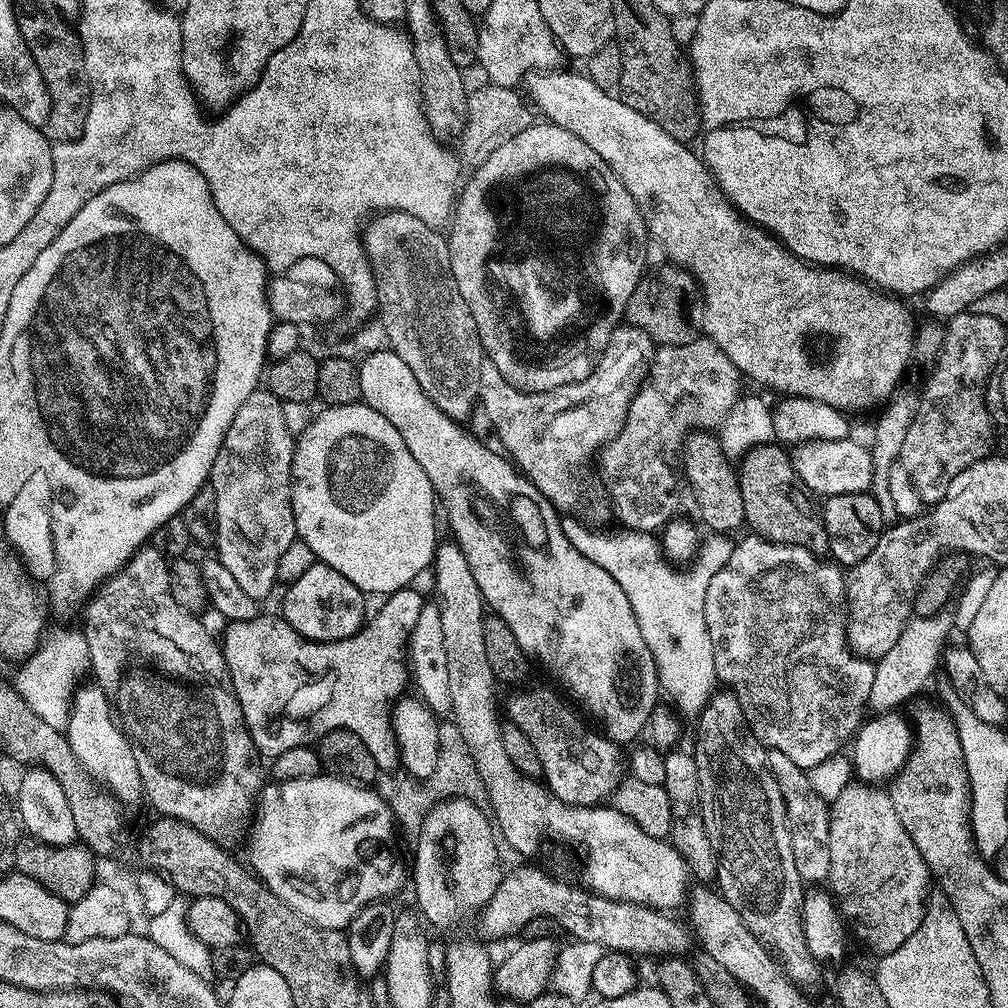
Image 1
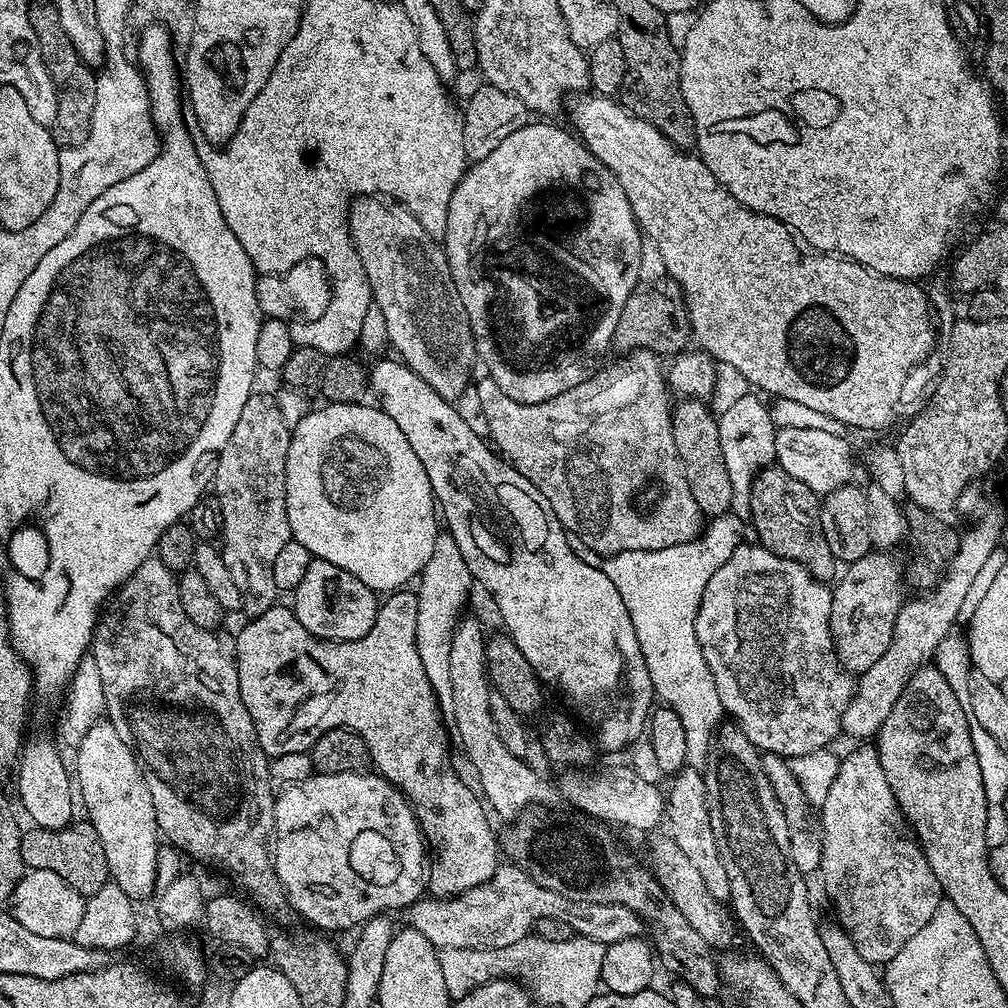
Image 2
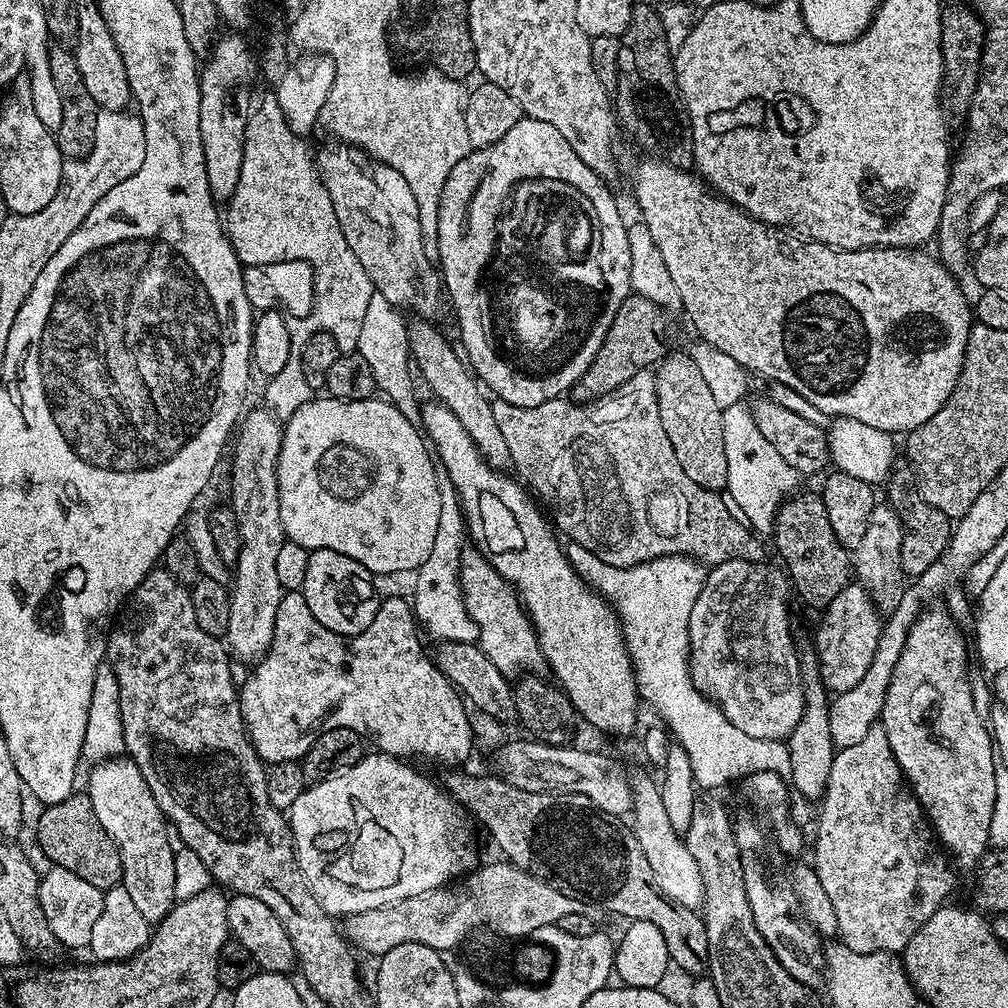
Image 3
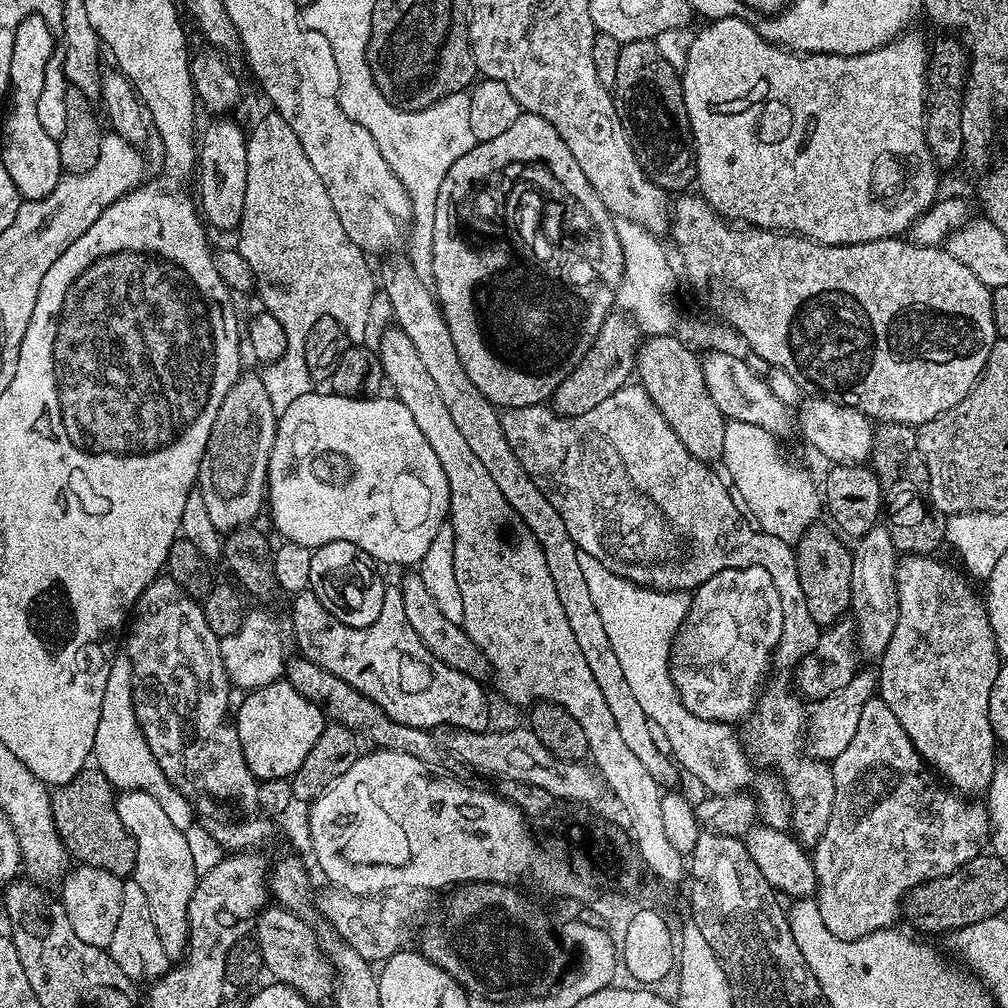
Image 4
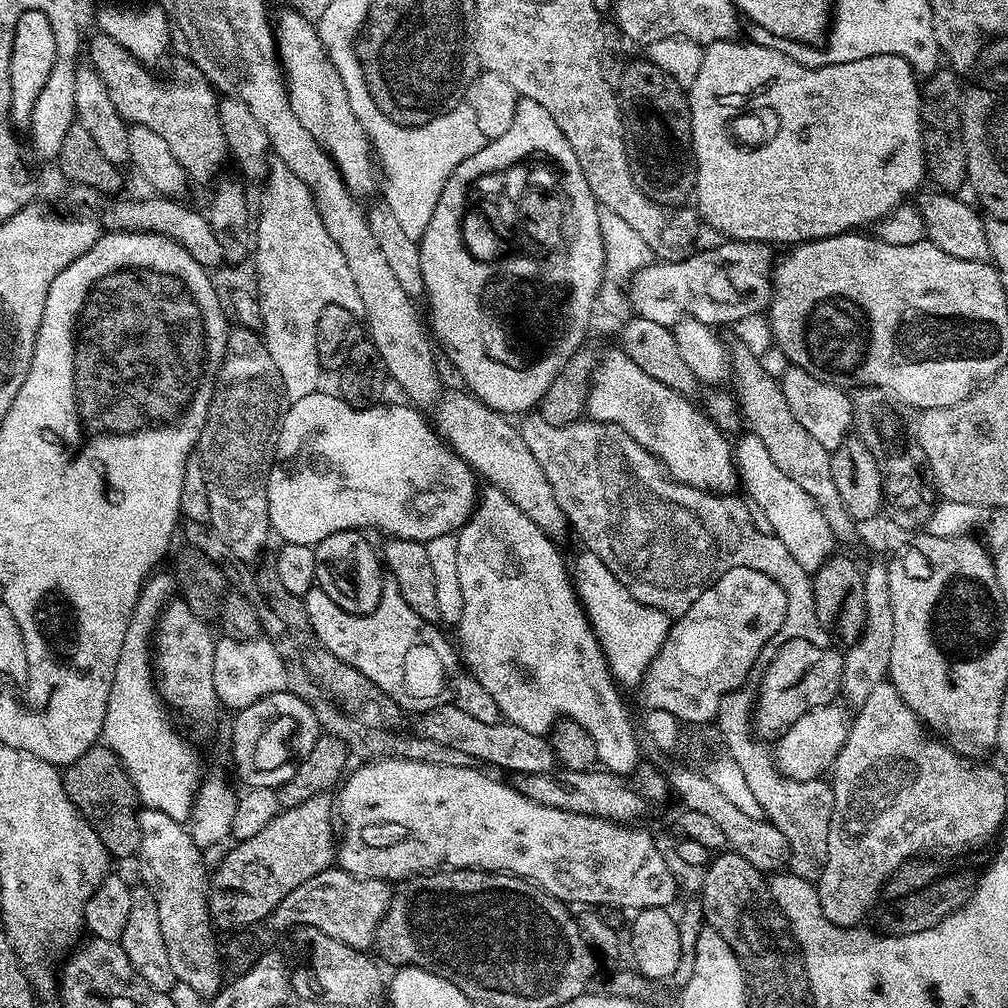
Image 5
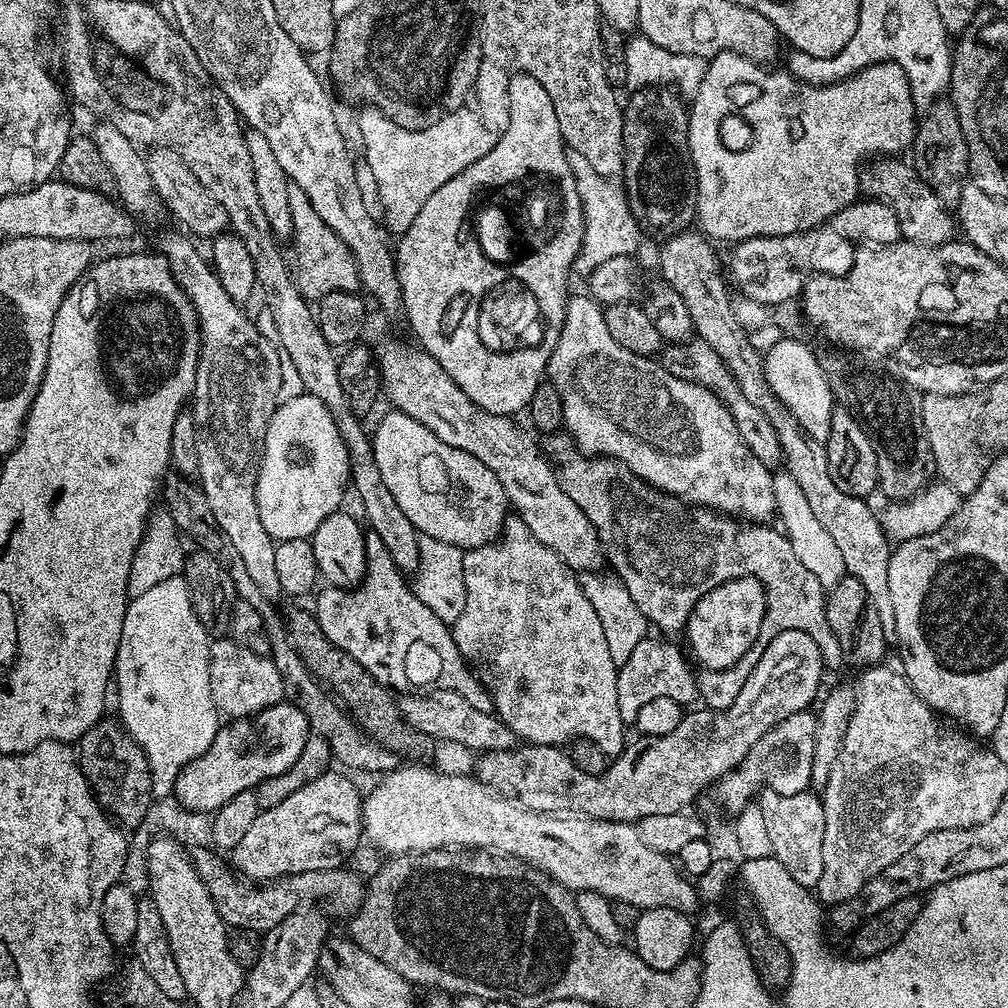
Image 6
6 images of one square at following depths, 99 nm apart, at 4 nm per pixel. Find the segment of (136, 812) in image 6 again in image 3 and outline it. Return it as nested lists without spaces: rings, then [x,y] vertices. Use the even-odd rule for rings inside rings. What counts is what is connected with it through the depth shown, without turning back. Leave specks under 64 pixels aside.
[[[73,794],[57,804],[49,804],[36,820],[36,844],[55,867],[70,870],[78,878],[86,878],[90,886],[113,888],[124,879],[122,858],[114,838],[102,830],[94,814],[94,806],[86,794]]]

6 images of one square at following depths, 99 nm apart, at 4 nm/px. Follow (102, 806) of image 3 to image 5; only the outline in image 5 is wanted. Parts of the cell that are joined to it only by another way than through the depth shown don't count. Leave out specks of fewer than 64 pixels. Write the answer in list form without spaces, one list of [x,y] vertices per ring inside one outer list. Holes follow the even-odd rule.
[[[144,808],[140,812],[140,829],[140,879],[147,884],[150,894],[154,894],[154,902],[158,902],[158,922],[162,922],[170,970],[174,970],[181,985],[185,984],[203,998],[211,998],[222,987],[222,952],[212,933],[214,917],[208,910],[210,868],[204,863],[202,849],[193,842],[187,827],[161,810]]]

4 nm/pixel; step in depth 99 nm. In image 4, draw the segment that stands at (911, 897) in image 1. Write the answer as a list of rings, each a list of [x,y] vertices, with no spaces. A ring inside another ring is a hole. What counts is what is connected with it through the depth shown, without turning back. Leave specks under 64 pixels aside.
[[[879,698],[866,702],[854,739],[850,742],[850,746],[846,746],[846,750],[842,750],[842,754],[838,754],[836,760],[831,761],[831,765],[834,774],[834,810],[830,814],[830,822],[826,822],[826,830],[820,835],[820,841],[817,842],[811,853],[817,883],[815,899],[820,906],[822,922],[826,926],[826,930],[830,930],[830,934],[834,934],[834,938],[857,940],[883,928],[893,927],[897,923],[895,920],[901,919],[904,896],[910,889],[924,884],[928,880],[942,878],[946,874],[958,870],[963,864],[973,860],[975,856],[981,855],[990,840],[988,810],[983,803],[973,802],[971,799],[957,794],[951,787],[945,786],[937,779],[933,769],[927,767],[923,758],[918,754],[914,742],[910,742],[906,730],[902,730],[902,722],[898,722],[898,718],[894,718],[894,710],[890,710],[890,706],[886,706],[886,702]]]

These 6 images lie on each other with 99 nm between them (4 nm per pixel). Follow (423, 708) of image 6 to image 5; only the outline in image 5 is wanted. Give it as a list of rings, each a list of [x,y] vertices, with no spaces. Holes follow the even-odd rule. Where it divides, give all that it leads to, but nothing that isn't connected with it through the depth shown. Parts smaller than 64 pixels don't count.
[[[443,704],[437,708],[431,708],[423,713],[423,735],[428,736],[434,742],[442,742],[442,746],[450,746],[462,754],[466,754],[473,761],[485,760],[496,768],[505,768],[511,774],[523,774],[533,776],[543,772],[553,771],[557,763],[552,746],[544,736],[530,734],[530,730],[522,730],[522,726],[514,726],[507,722],[491,724],[490,722],[478,722],[466,710],[458,710],[453,704]]]

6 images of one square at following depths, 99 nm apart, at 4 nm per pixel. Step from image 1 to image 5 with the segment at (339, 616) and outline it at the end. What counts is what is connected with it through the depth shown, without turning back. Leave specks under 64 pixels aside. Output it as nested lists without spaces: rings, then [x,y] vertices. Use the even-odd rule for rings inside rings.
[[[355,528],[330,534],[330,538],[322,538],[322,542],[315,545],[314,554],[315,587],[326,590],[326,594],[334,598],[334,602],[338,602],[342,610],[359,616],[373,612],[378,606],[385,577],[377,549],[375,552],[371,542],[364,536],[367,535]]]

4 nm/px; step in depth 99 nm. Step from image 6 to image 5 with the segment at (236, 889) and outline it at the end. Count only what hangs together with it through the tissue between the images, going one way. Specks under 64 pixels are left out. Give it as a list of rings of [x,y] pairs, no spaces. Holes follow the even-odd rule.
[[[339,866],[314,874],[302,886],[290,890],[272,911],[270,924],[276,928],[317,928],[346,946],[368,950],[373,947],[376,931],[392,901],[393,885],[386,880],[364,880]]]

